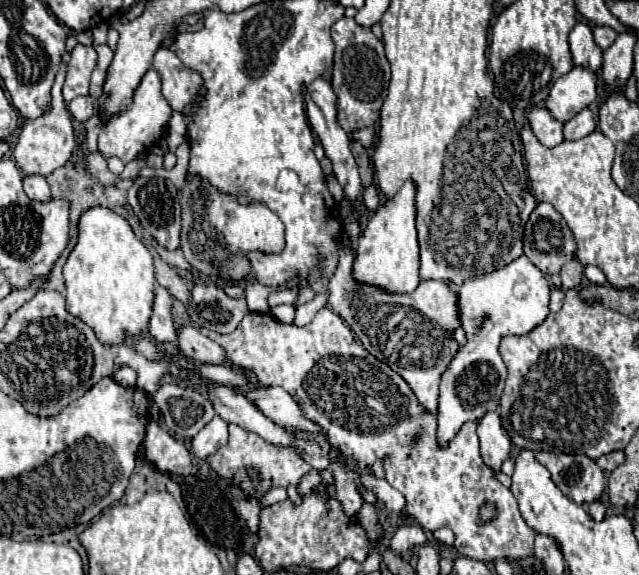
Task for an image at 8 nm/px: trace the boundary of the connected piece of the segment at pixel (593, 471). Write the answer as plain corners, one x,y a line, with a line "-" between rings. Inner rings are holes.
535,453
537,461
551,467
555,485
577,505
593,503
605,489
605,473
587,455
565,455
565,453

